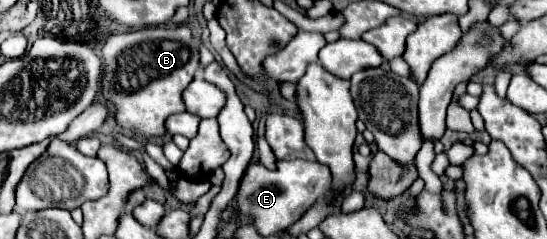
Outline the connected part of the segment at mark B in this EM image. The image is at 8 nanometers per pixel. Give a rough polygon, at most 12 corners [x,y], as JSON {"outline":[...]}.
{"outline":[[186,25],[110,35],[100,97],[156,139],[198,67]]}

